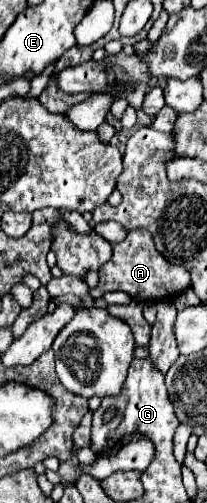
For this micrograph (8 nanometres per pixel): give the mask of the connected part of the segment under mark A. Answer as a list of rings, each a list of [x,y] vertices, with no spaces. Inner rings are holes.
[[[139,227],[139,229],[129,231],[129,235],[121,243],[113,245],[113,257],[105,265],[101,265],[99,283],[97,287],[89,289],[89,295],[95,299],[101,299],[107,291],[123,291],[135,301],[157,303],[161,299],[173,299],[177,291],[185,291],[185,287],[189,285],[191,285],[189,271],[185,271],[185,267],[171,265],[155,249],[151,233]]]

